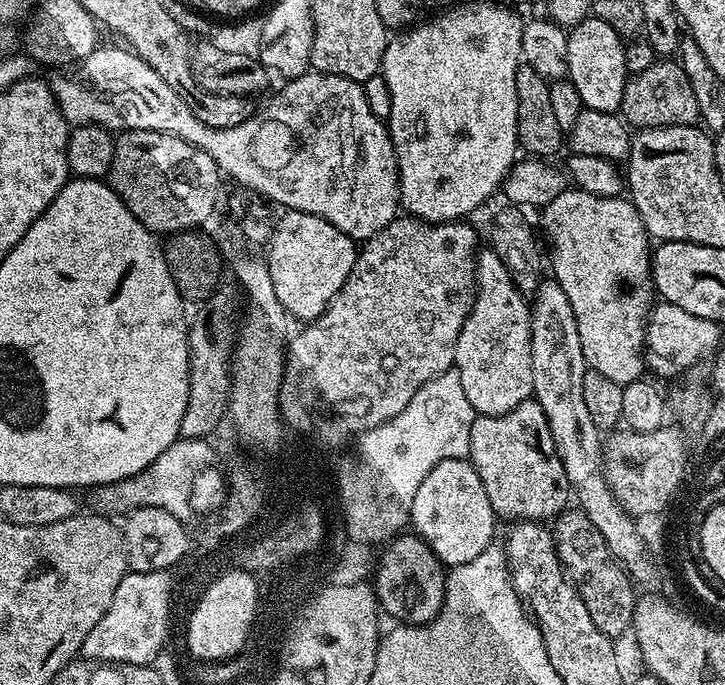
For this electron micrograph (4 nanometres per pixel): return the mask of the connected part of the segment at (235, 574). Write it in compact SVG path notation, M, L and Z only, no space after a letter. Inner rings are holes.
M243 570L224 571L216 577L218 583L208 591L205 604L197 612L187 614L188 648L195 659L230 658L240 649L240 640L257 623L261 589L256 589L257 577Z

